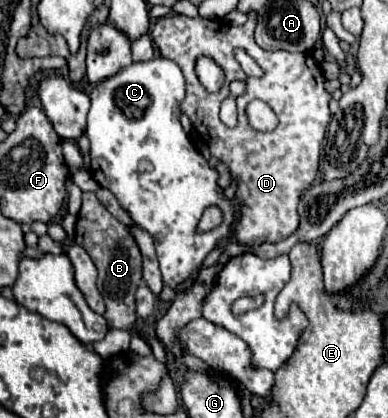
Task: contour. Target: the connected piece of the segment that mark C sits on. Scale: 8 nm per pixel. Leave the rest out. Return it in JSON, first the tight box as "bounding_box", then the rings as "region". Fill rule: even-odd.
{"bounding_box":[86,56,234,288],"region":[[[156,56],[146,62],[132,62],[130,66],[124,66],[118,74],[98,82],[88,96],[92,102],[86,124],[92,156],[90,174],[102,188],[110,188],[116,194],[122,208],[128,210],[130,218],[140,228],[152,234],[164,284],[176,288],[200,266],[206,254],[214,250],[218,240],[228,238],[230,226],[234,222],[234,208],[232,202],[222,196],[222,188],[218,186],[218,172],[210,168],[208,160],[204,160],[200,152],[196,152],[180,126],[180,104],[186,96],[184,74],[174,60]],[[212,204],[222,210],[224,220],[214,230],[198,232],[198,220],[202,218],[202,212]]]}

